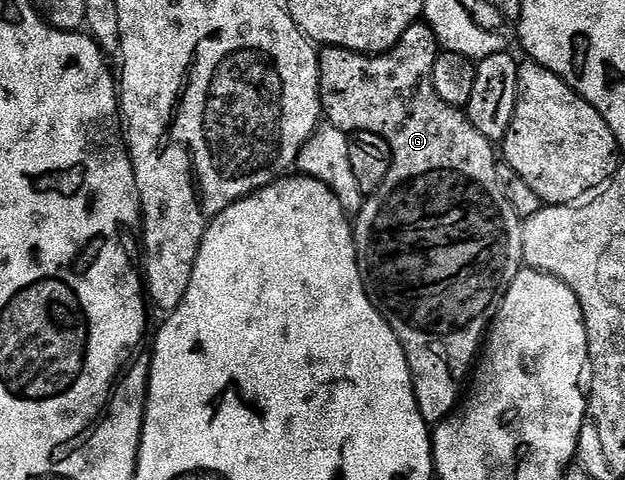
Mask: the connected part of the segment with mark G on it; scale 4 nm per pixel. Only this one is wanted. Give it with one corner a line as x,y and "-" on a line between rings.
420,22
409,26
409,30
405,30
405,34
401,34
401,38
388,52
364,54
350,52
344,48
329,47
324,47
319,52
319,102
326,123
337,126
348,134
356,132
377,134
381,138
385,138
385,142
389,142
391,147
391,169
385,182
381,182
378,190
370,193
364,199
363,209
357,213
353,220
355,257
363,279
363,289
367,291
367,297
373,302
373,306
378,312
383,315
385,322
393,330
393,334
397,334
397,338
403,343
405,358
409,362
409,370
411,371
411,381
415,387
417,406
421,410
424,420
431,426
440,424
447,419
460,403
465,381
480,355
485,333
488,331
495,313
499,311
499,304
503,301
503,295
509,290
513,278
517,278
517,274
524,267
523,247
521,246
523,226
518,214
513,210
513,206
509,206
509,202
497,182
496,145
487,140
485,134
481,134
481,130
477,130
477,126
473,126
466,111
441,102
441,98
437,98
437,90
433,90
433,62
439,57
440,51
433,30
425,22

